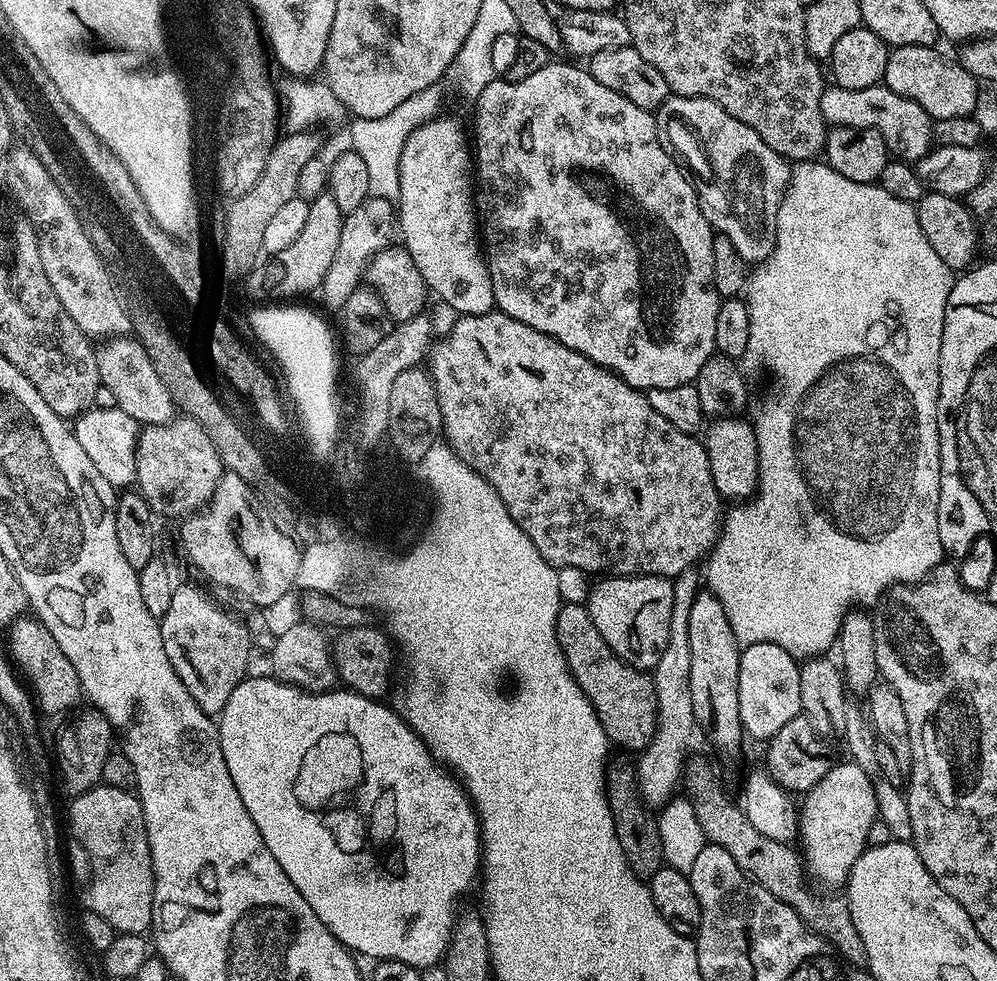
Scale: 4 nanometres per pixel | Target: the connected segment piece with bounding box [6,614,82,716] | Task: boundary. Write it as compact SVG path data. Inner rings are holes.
M25 614L14 621L7 629L11 663L18 669L19 675L26 681L39 711L48 716L60 716L63 712L71 713L79 700L82 700L78 670L70 666L70 658L62 654L62 646L54 642L54 634L46 630L42 621ZM73 707L73 708L72 708ZM72 708L72 709L71 709ZM44 711L44 712L43 712Z

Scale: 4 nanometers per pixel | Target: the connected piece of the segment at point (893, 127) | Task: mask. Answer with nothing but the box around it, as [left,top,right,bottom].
[822,83,934,162]

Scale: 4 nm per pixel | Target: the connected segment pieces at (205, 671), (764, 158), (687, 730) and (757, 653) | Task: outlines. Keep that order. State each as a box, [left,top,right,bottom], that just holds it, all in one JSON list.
[[159,583,252,718],[654,94,792,266],[634,567,702,810],[738,642,802,742]]

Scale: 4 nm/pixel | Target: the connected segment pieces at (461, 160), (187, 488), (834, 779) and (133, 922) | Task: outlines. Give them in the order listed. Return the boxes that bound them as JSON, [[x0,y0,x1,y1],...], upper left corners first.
[[398,118,496,316],[134,414,225,518],[798,762,879,890],[68,782,156,933]]

